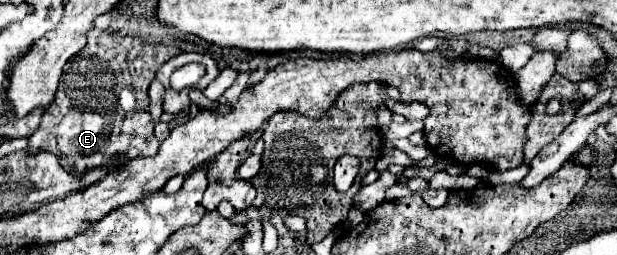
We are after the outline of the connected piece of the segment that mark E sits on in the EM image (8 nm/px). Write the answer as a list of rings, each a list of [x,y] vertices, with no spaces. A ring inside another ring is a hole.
[[[91,29],[87,45],[65,65],[53,103],[43,113],[39,129],[29,137],[27,153],[55,153],[69,173],[107,165],[111,157],[155,155],[159,141],[153,135],[147,91],[157,69],[177,53],[181,53],[179,45],[143,43],[139,37],[125,35],[121,39],[119,33]]]

